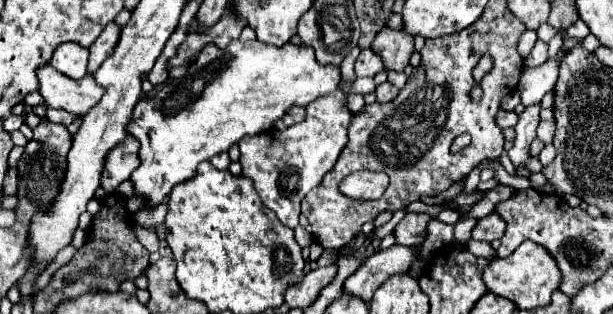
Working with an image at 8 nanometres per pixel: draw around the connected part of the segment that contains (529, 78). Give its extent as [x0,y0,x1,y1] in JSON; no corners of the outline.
[516,36,582,106]

